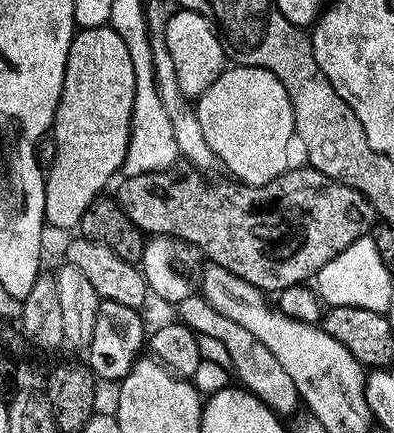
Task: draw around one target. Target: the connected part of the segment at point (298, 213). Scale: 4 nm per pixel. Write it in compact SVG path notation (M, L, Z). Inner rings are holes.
M173 166L171 168L162 169L160 172L152 172L146 174L138 174L137 177L124 176L121 184L115 185L116 196L115 203L121 212L126 214L126 218L130 218L130 222L134 222L134 226L145 234L151 234L153 237L165 236L175 238L182 242L185 240L188 244L193 244L200 252L205 252L211 263L218 264L230 270L232 274L238 278L242 278L246 282L250 282L255 288L260 289L265 294L279 294L286 290L287 287L303 285L305 282L315 278L319 271L336 255L342 254L347 247L351 246L356 240L364 240L371 233L372 229L378 223L378 217L374 206L370 206L370 202L362 194L358 194L358 190L354 190L350 186L346 186L342 182L338 182L334 178L326 178L326 174L322 174L317 168L311 166L303 166L304 168L292 168L289 172L277 175L268 184L259 186L254 184L242 184L239 182L231 182L232 184L212 184L208 185L203 180L201 173L191 166Z

